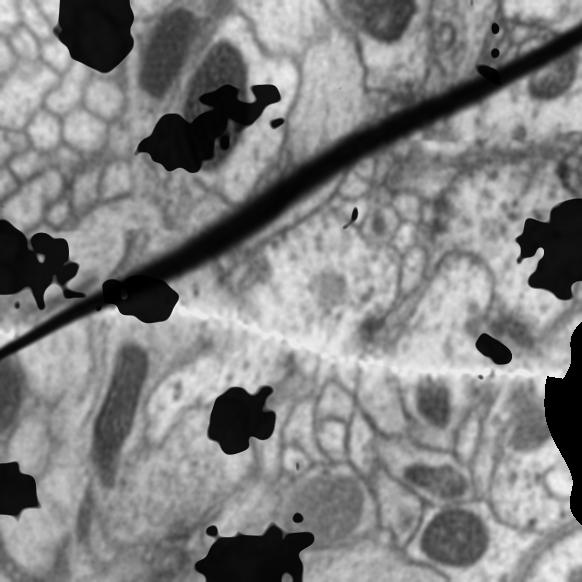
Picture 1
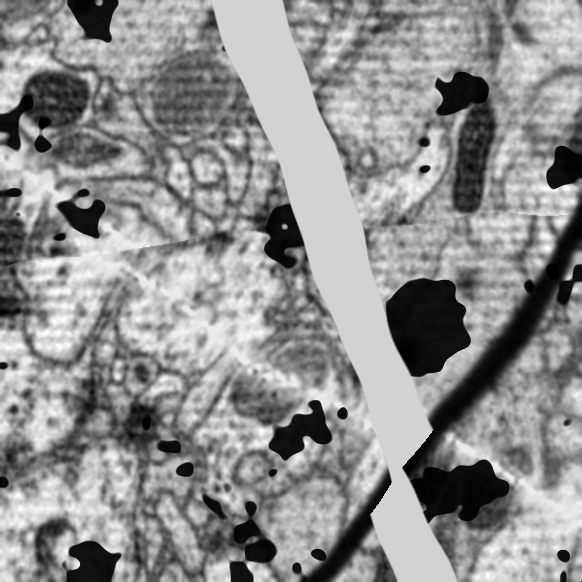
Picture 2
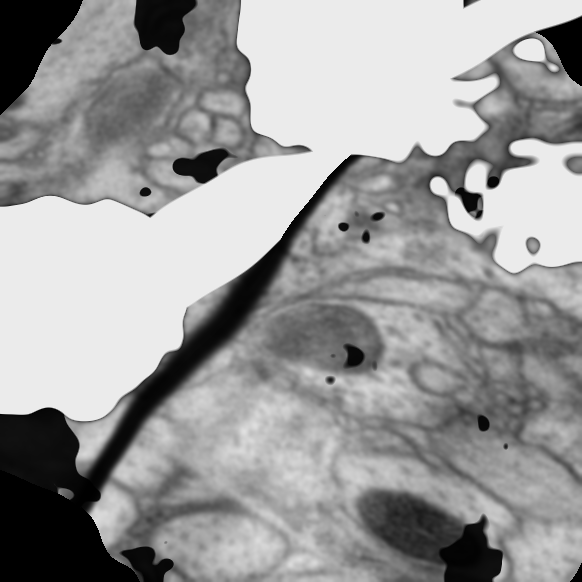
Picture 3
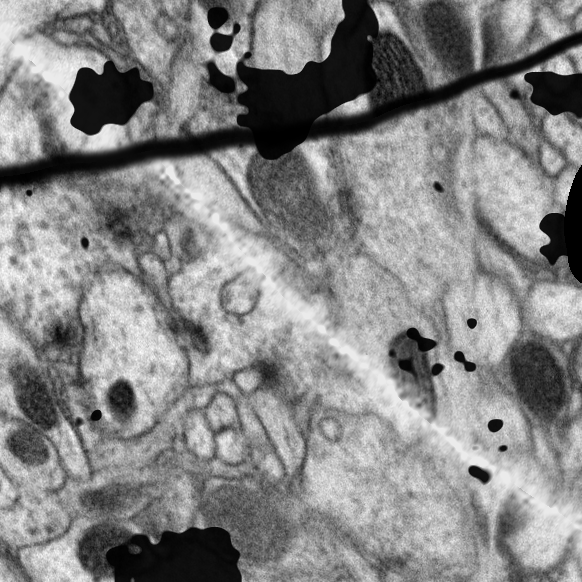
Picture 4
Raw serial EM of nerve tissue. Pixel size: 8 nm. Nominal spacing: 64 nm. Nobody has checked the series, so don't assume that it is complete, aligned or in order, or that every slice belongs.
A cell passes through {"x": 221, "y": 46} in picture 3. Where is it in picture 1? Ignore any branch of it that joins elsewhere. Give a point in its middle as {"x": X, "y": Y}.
{"x": 399, "y": 508}

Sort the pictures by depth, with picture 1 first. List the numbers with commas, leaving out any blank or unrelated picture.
1, 2, 4, 3

